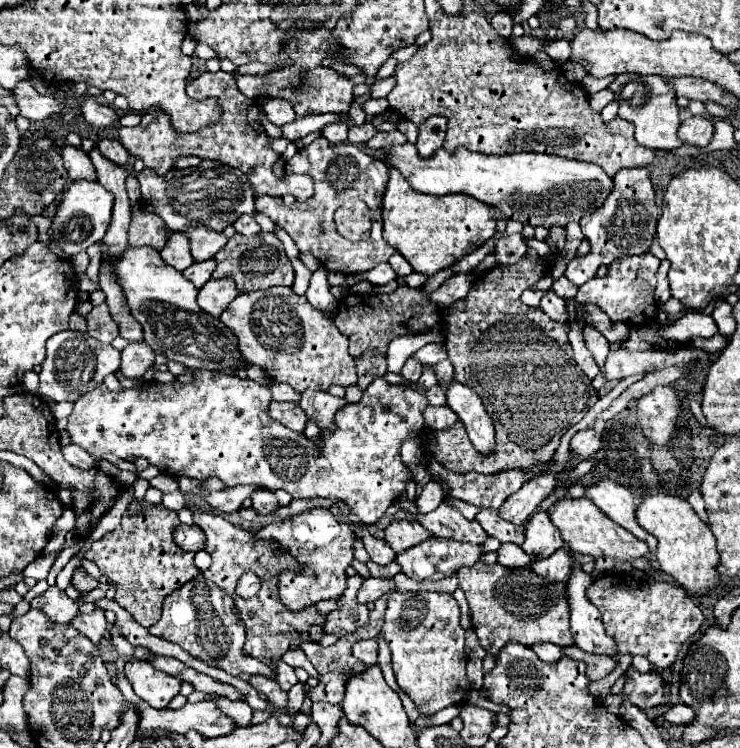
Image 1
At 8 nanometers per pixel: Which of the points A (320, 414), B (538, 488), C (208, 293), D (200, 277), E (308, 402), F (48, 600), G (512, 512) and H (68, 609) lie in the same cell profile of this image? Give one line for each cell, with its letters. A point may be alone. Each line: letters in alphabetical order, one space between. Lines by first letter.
A E
B G
C
D
F H

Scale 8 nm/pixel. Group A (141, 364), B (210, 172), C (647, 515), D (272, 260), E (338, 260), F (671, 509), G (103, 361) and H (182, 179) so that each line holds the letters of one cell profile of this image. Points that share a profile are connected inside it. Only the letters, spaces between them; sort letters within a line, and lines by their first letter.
A
B H
C F
D
E
G

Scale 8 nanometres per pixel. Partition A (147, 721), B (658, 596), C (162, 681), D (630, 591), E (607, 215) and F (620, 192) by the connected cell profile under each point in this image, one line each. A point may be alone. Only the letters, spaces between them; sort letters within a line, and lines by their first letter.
A
B D
C
E F

